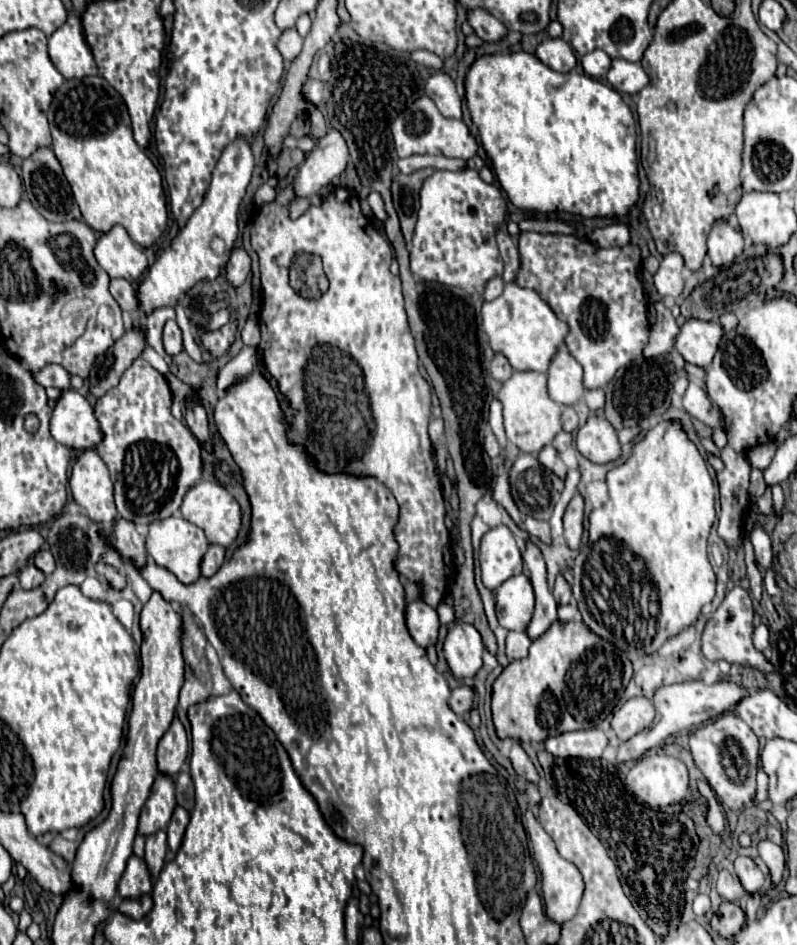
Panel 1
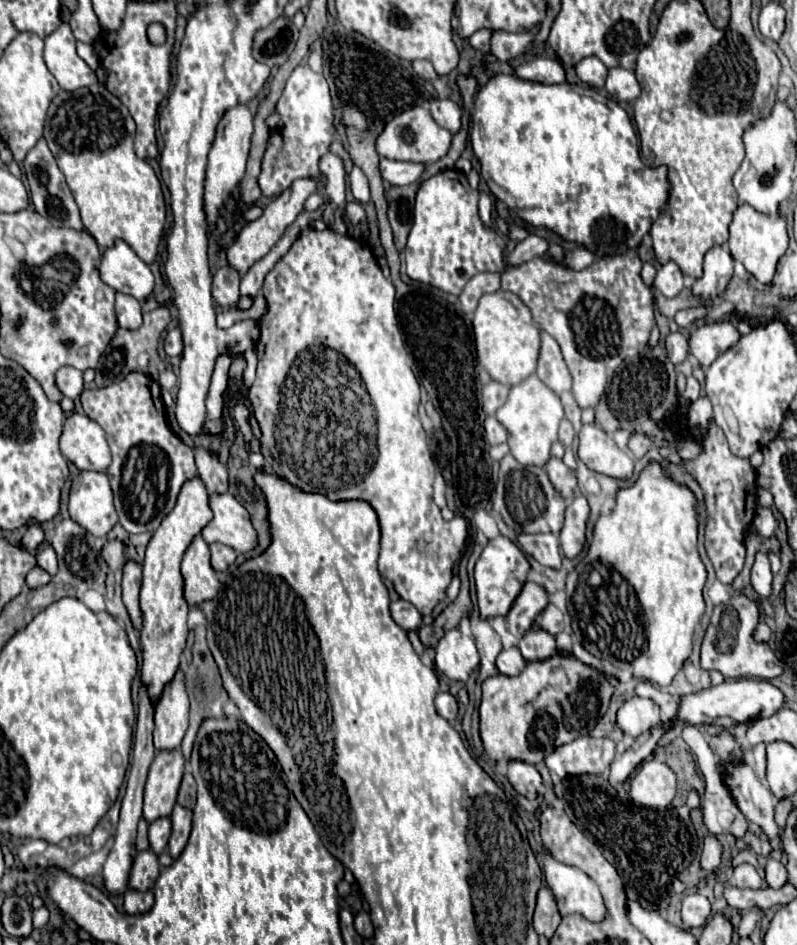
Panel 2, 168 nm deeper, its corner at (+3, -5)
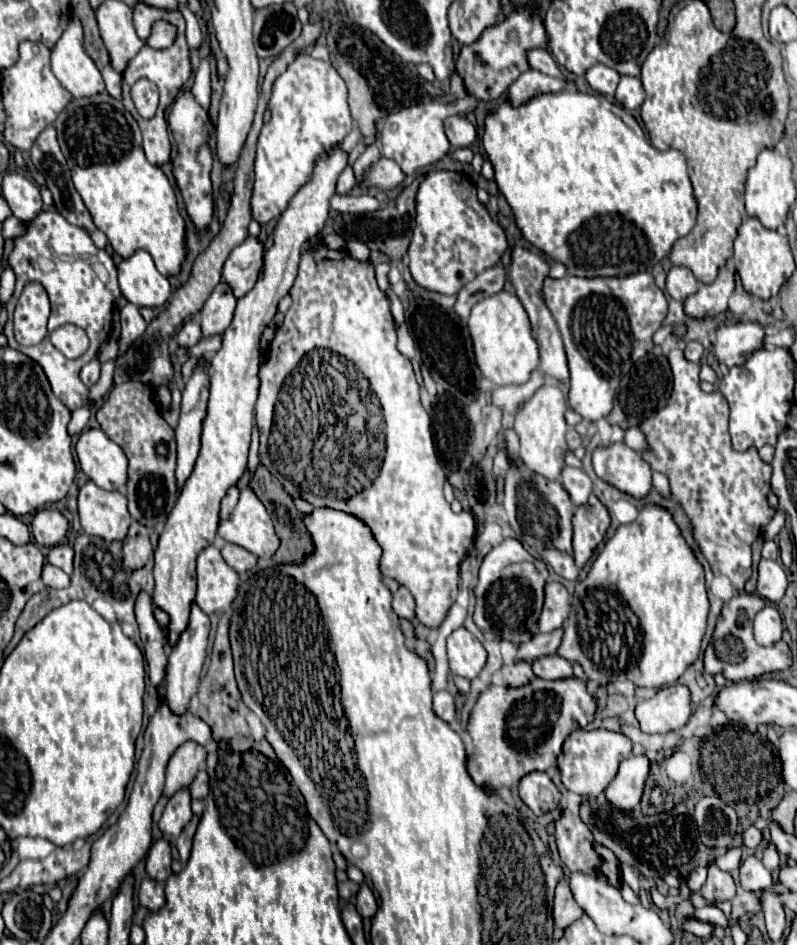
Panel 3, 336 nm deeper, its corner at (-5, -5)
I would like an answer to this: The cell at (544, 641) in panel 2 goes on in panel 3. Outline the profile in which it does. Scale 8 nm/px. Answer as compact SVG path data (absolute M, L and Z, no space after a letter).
M553 654L553 656L543 656L543 658L535 660L533 672L535 672L535 676L539 676L543 680L563 680L563 678L573 676L573 666L567 660L563 660L561 656Z

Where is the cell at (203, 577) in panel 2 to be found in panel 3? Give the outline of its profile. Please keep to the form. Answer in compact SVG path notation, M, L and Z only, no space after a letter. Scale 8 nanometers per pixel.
M215 546L205 548L197 560L195 602L205 614L227 610L239 592L239 574L223 560Z

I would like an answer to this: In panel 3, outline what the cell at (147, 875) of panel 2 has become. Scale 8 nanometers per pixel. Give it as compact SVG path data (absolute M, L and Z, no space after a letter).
M161 836L147 854L147 874L153 880L159 880L165 884L165 880L171 876L171 840L167 836Z

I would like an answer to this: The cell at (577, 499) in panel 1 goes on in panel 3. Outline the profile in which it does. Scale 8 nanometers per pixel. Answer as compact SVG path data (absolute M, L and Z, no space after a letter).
M589 496L587 504L577 506L573 516L573 558L579 568L591 558L609 526L609 512L597 496Z

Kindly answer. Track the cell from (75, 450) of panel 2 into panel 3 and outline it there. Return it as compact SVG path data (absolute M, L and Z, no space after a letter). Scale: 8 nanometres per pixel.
M85 430L75 446L81 470L103 490L123 490L127 484L127 456L103 430Z

